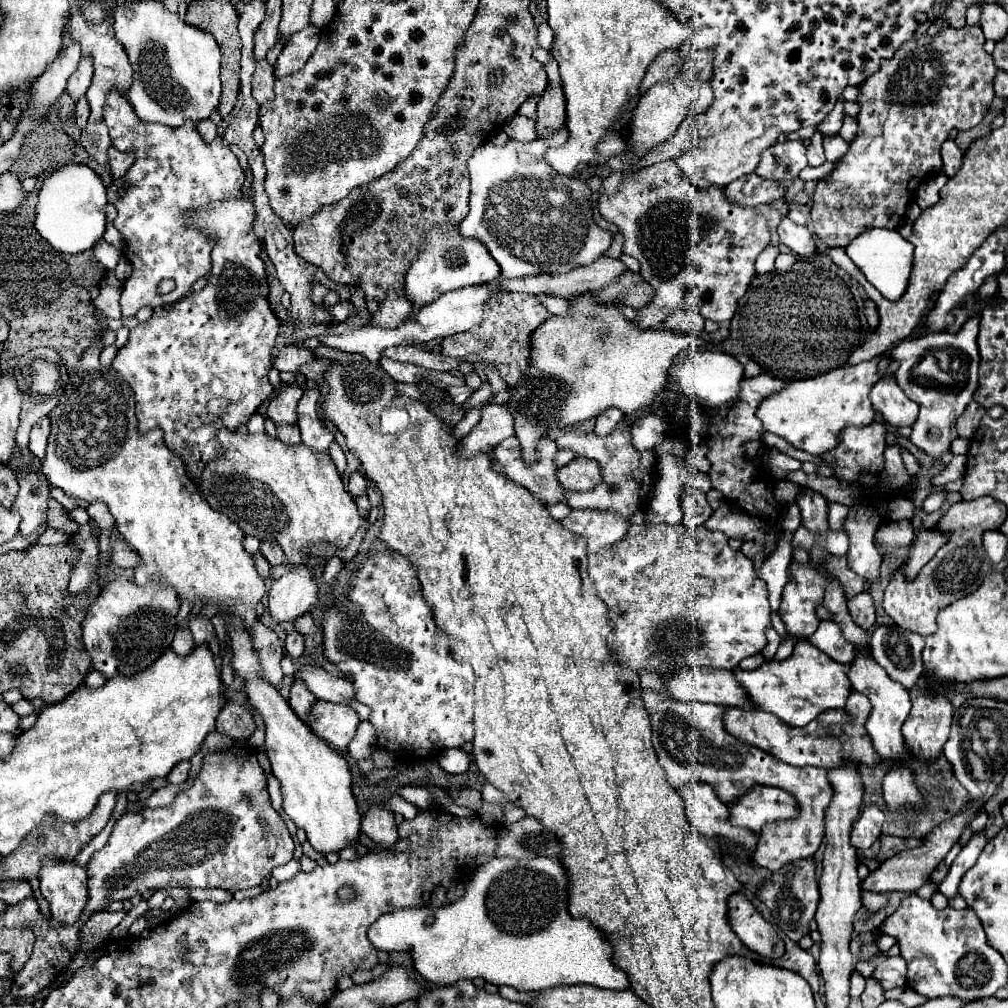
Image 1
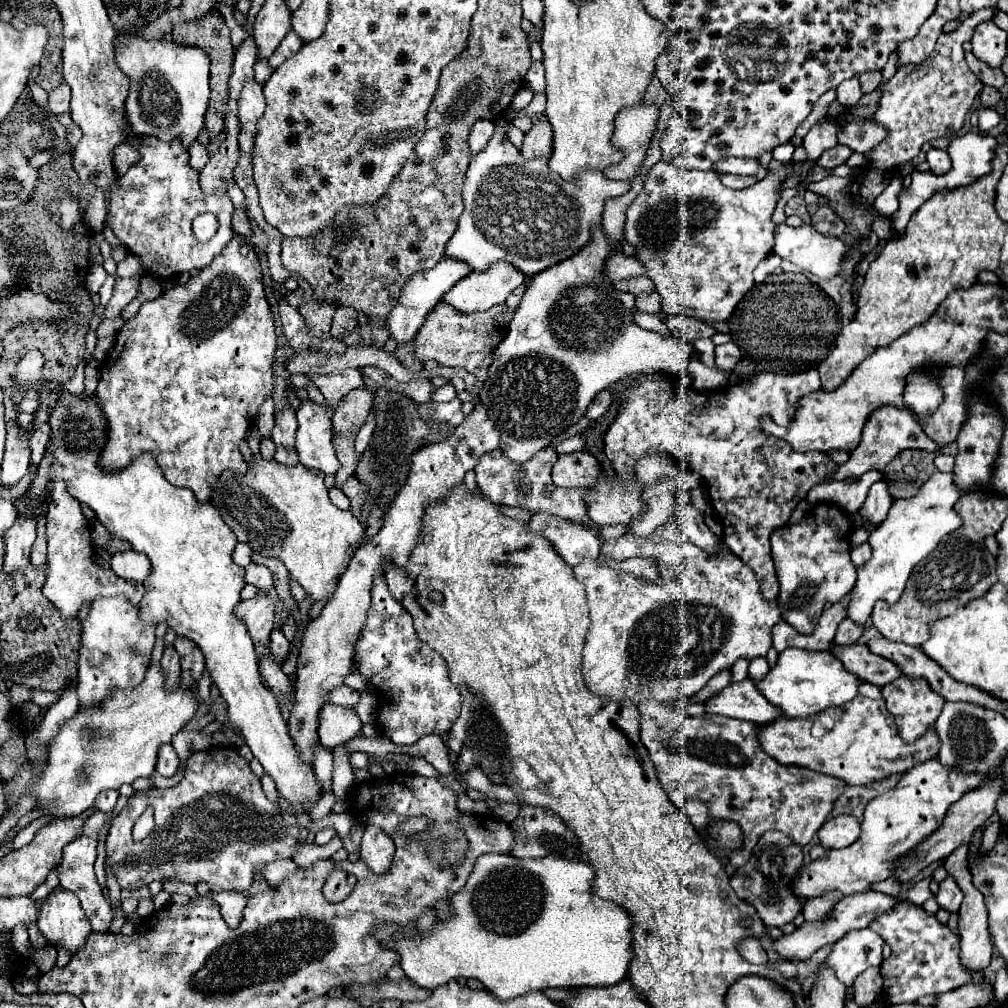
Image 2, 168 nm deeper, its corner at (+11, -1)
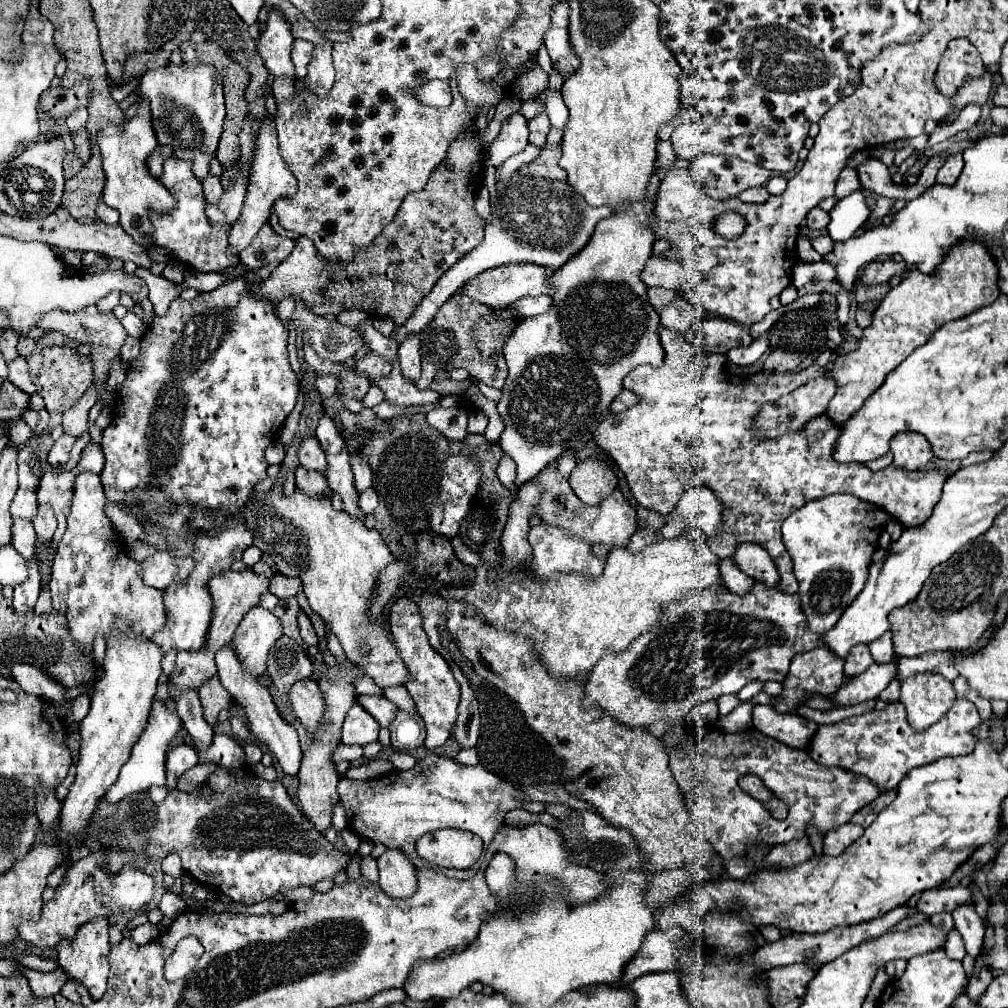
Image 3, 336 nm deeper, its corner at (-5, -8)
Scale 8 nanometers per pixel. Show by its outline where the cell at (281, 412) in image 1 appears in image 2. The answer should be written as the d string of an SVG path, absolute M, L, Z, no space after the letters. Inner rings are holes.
M284 410L276 414L276 426L272 430L272 440L276 446L294 446L296 436L296 412Z

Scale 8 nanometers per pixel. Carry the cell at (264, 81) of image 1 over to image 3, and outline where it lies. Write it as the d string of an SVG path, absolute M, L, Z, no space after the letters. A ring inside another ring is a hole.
M266 115L266 117L262 119L260 137L256 139L254 163L252 163L252 169L250 169L250 183L248 183L244 207L242 207L242 213L240 213L238 221L232 225L228 251L230 251L230 253L240 253L242 249L246 249L246 247L250 245L250 241L254 239L254 235L260 231L260 227L268 221L270 209L272 209L274 201L276 201L278 197L294 197L296 193L298 193L298 181L296 181L296 177L292 177L292 171L288 169L286 161L282 159L274 119L272 119L272 115Z

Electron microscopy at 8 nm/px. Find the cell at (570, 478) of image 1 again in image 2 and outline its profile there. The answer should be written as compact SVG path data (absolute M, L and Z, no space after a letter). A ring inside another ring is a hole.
M580 450L558 456L558 462L552 468L552 480L562 488L592 488L600 472L598 460L592 454Z

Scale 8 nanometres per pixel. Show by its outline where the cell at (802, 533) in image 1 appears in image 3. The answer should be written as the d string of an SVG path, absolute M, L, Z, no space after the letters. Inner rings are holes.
M990 450L980 451L980 453L970 453L966 459L961 461L961 468L974 465L974 463L982 463L992 458L993 452Z

